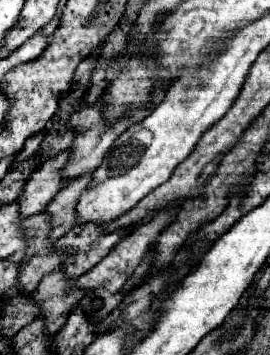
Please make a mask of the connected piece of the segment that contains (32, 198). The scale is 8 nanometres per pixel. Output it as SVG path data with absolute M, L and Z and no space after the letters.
M68 152L58 154L56 158L44 162L34 176L26 182L26 188L20 196L22 200L22 216L34 216L38 212L44 212L48 202L66 186L62 180L62 166L68 160Z

